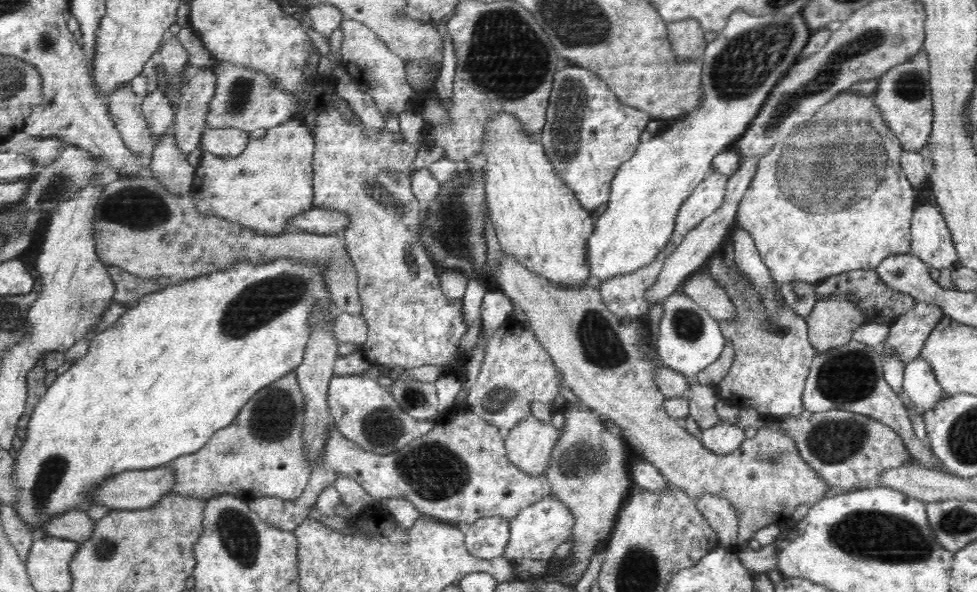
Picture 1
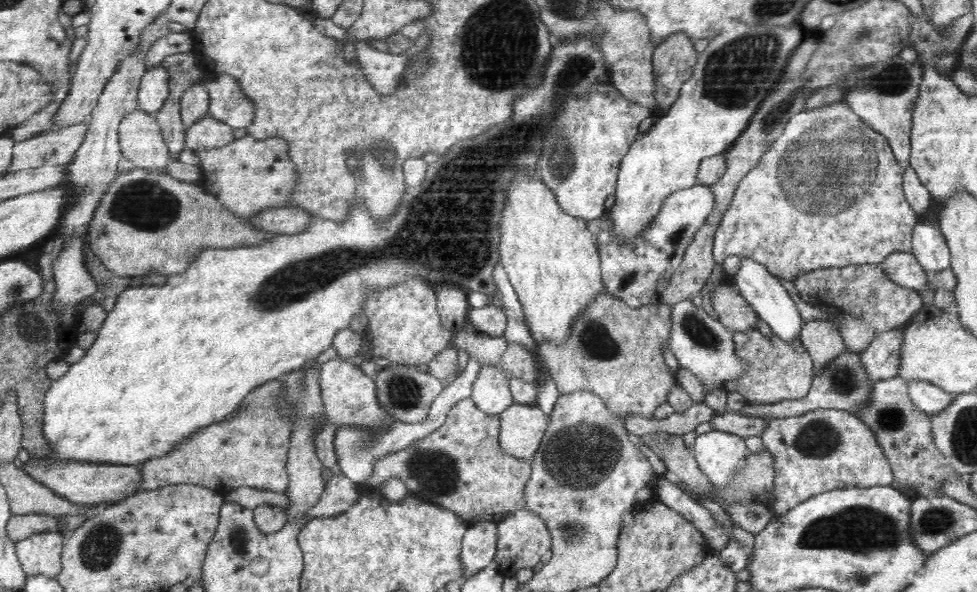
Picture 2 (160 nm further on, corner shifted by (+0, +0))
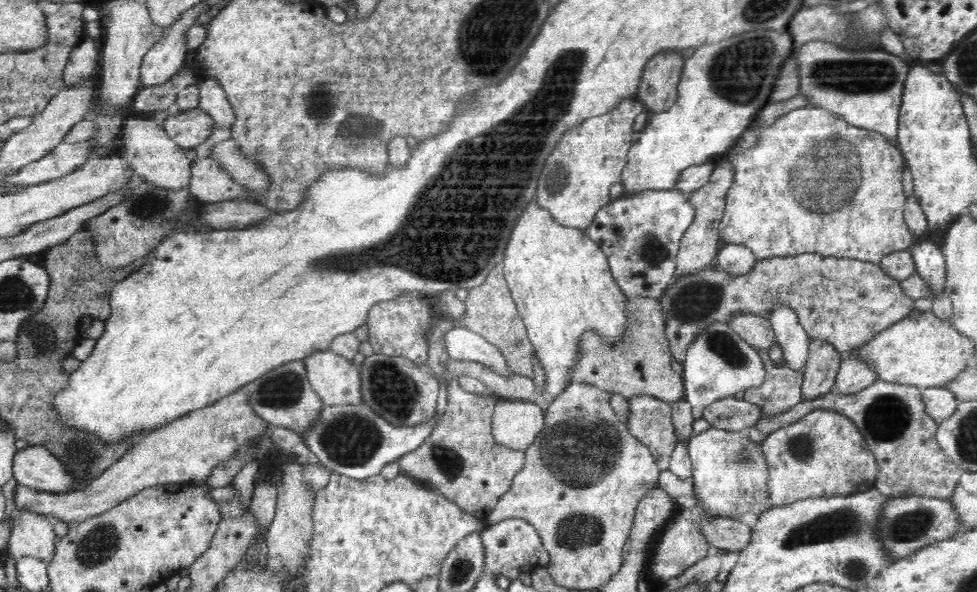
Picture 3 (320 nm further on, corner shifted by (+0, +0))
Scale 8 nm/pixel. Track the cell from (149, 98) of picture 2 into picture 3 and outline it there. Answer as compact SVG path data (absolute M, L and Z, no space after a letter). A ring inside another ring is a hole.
M198 2L192 9L184 12L180 20L172 23L167 36L144 56L141 62L141 86L154 86L166 82L180 71L188 54L187 33L194 21L205 13L205 2Z

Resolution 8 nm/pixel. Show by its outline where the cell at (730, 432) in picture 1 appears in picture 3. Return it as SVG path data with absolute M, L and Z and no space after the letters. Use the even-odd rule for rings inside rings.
M712 428L694 434L687 441L688 455L692 462L691 478L694 480L694 498L700 504L702 511L706 511L707 516L734 517L742 514L761 514L767 511L762 506L765 505L765 498L769 495L769 471L766 465L764 454L760 450L761 443L752 441L747 431L728 431L721 428Z

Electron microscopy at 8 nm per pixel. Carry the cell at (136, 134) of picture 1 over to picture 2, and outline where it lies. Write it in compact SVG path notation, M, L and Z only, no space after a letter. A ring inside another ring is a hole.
M136 110L130 112L122 120L119 128L119 145L122 156L134 164L135 168L142 168L166 175L166 168L174 162L168 145L162 138L161 128L153 114Z

